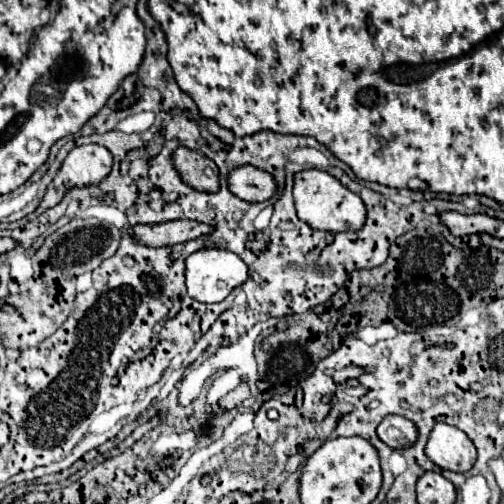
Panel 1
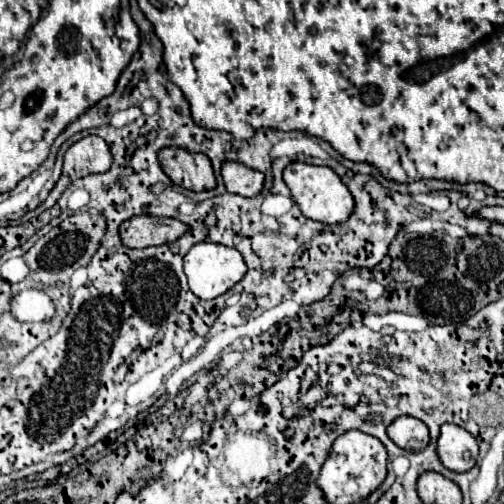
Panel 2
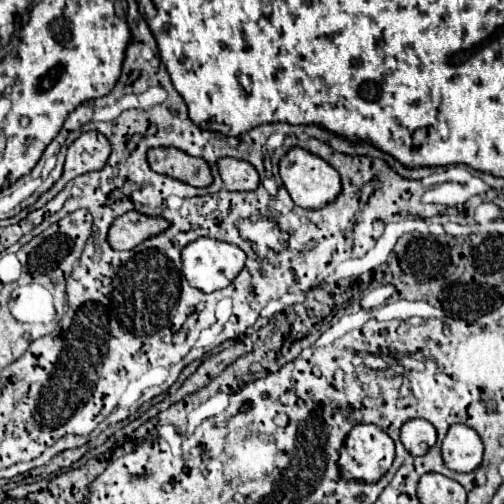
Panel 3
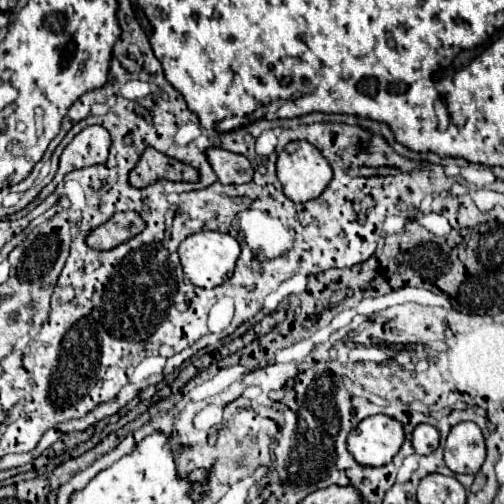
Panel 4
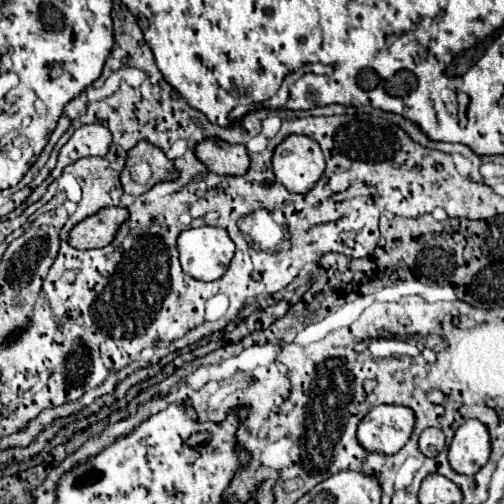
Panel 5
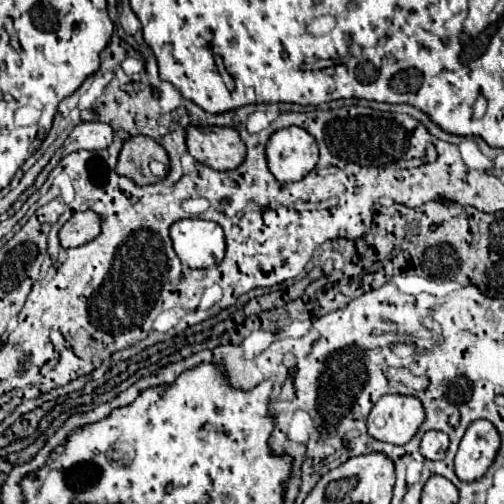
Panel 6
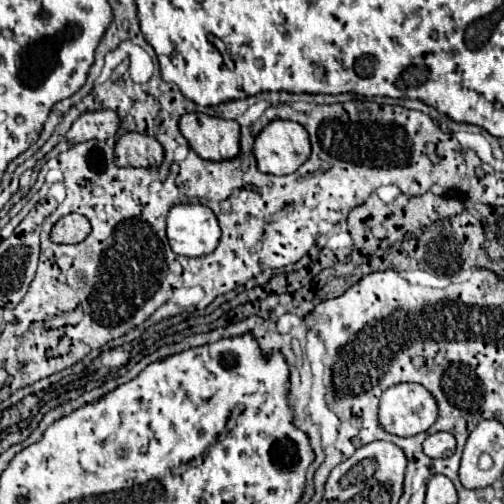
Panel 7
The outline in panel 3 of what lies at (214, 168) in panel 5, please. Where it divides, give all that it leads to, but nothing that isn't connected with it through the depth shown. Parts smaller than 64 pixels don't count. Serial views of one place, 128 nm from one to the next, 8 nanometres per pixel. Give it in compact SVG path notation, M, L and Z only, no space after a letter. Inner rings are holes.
M220 158L218 160L218 170L224 180L226 190L236 190L236 192L248 192L256 190L260 184L260 176L252 164L236 158Z

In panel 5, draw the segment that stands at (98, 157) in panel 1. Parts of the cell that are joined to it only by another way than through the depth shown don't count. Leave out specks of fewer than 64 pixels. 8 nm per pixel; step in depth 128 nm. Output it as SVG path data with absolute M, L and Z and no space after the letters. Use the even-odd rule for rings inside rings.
M100 124L80 126L80 128L72 134L72 138L62 146L62 150L60 150L60 154L58 154L58 164L56 164L54 172L50 174L50 178L48 178L42 186L38 186L38 188L32 192L32 196L28 198L26 204L32 204L32 202L40 200L40 198L44 196L46 188L50 186L50 182L52 182L54 178L58 178L60 172L62 172L68 164L76 162L78 158L86 158L86 156L106 156L110 144L112 144L112 134L108 132L106 126L100 126Z

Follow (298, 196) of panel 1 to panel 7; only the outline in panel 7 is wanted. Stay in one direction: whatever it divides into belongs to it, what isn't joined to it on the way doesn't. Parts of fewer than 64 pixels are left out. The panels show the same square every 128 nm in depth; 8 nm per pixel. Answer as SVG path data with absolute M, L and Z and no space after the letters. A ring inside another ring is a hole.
M274 120L254 142L258 170L284 176L296 172L310 158L308 132L290 120Z

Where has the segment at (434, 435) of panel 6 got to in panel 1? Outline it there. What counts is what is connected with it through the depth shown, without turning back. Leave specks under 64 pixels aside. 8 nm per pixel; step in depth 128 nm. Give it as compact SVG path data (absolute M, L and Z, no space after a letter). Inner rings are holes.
M384 416L384 420L376 428L378 438L394 450L406 448L416 442L416 426L402 416Z

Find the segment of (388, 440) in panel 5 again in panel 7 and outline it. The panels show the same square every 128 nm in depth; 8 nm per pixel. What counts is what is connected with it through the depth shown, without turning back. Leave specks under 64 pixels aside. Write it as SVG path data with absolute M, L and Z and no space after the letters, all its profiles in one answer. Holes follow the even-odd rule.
M398 384L380 396L378 422L390 434L416 436L426 432L436 416L436 400L420 384Z

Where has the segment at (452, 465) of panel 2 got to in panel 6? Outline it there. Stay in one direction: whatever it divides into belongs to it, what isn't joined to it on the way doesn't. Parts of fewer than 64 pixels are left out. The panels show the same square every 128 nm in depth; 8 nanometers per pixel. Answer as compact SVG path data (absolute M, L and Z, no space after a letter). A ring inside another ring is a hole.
M488 420L472 422L458 446L454 458L454 472L460 480L472 482L484 476L500 448L500 434Z

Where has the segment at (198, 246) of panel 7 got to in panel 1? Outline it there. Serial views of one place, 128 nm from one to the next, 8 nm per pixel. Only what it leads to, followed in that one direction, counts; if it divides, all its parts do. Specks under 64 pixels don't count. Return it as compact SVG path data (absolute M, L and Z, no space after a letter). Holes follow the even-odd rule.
M202 248L196 250L186 258L186 288L188 296L198 302L222 302L234 288L242 286L248 280L248 266L244 260L230 252L220 248Z

